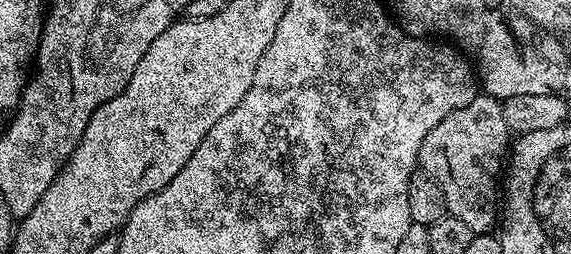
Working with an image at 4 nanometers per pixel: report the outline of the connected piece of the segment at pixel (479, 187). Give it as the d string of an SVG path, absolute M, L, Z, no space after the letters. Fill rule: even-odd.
M486 95L472 96L471 100L465 101L459 109L440 117L439 122L432 125L428 133L423 134L423 142L417 151L418 168L429 174L437 183L437 187L441 187L448 214L461 219L461 223L465 223L465 227L469 227L472 234L490 234L500 220L501 177L499 181L499 172L502 169L504 172L505 158L508 156L509 142L512 137L513 134L505 123L503 101L498 97Z

